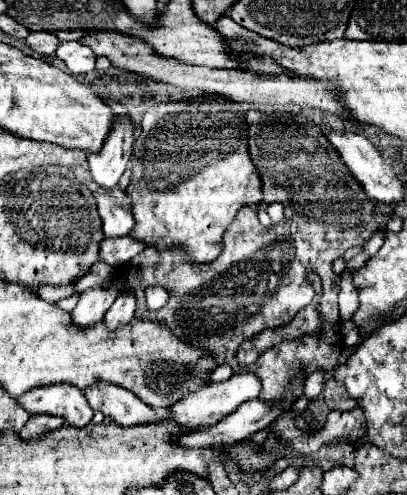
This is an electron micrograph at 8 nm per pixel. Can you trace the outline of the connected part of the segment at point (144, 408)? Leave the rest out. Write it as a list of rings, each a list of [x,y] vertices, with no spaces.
[[[100,382],[92,388],[86,388],[84,394],[94,410],[100,410],[106,416],[114,418],[114,422],[120,426],[148,424],[160,420],[154,408],[148,408],[148,404],[144,404],[134,392],[128,392],[120,386]]]

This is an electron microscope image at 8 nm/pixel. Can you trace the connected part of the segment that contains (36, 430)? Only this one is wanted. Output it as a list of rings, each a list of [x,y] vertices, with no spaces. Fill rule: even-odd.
[[[36,414],[36,416],[30,416],[26,426],[20,430],[20,438],[36,438],[56,428],[62,428],[62,426],[64,426],[64,420],[60,420],[60,416]]]

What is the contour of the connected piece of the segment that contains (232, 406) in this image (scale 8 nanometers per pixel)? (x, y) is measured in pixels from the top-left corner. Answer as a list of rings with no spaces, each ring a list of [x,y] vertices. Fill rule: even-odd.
[[[234,374],[232,378],[218,382],[218,384],[206,384],[196,392],[190,392],[184,400],[178,400],[176,406],[170,408],[170,418],[176,420],[180,426],[196,428],[196,426],[210,426],[220,420],[220,416],[226,416],[234,412],[242,402],[254,400],[260,394],[260,380],[254,374]]]

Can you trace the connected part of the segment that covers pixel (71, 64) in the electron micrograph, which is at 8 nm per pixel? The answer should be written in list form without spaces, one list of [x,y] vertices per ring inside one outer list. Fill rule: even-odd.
[[[60,42],[58,48],[56,48],[56,56],[60,60],[64,60],[68,70],[74,72],[74,74],[86,74],[86,72],[94,70],[96,56],[94,56],[94,52],[86,44]]]

